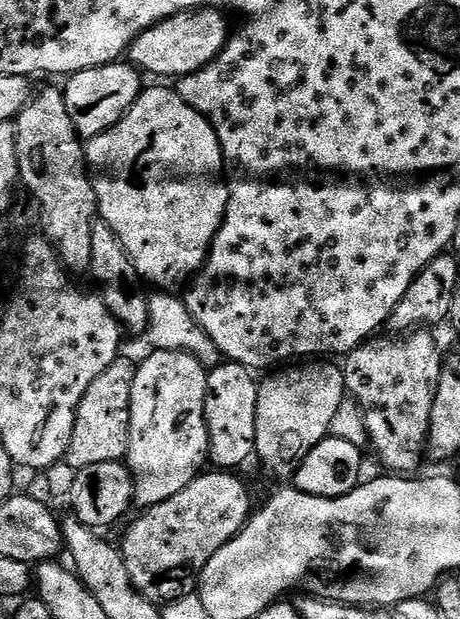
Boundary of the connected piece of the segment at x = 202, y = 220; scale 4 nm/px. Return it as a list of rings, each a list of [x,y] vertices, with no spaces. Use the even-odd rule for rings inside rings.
[[[145,88],[134,103],[134,107],[130,107],[130,111],[122,120],[114,123],[114,127],[110,127],[102,135],[93,137],[87,142],[86,156],[88,171],[92,175],[92,186],[96,192],[96,208],[99,220],[107,223],[110,231],[114,231],[114,235],[118,235],[118,239],[122,239],[122,247],[126,247],[126,255],[130,255],[138,275],[144,278],[149,286],[156,285],[152,287],[160,291],[175,290],[177,288],[175,285],[182,284],[181,286],[183,286],[185,282],[195,277],[200,268],[204,266],[204,260],[208,257],[212,240],[218,235],[220,224],[224,221],[226,207],[228,206],[228,181],[226,180],[222,147],[218,143],[218,135],[214,135],[214,127],[210,127],[208,120],[198,111],[194,111],[194,107],[190,107],[190,103],[181,99],[175,88]]]

